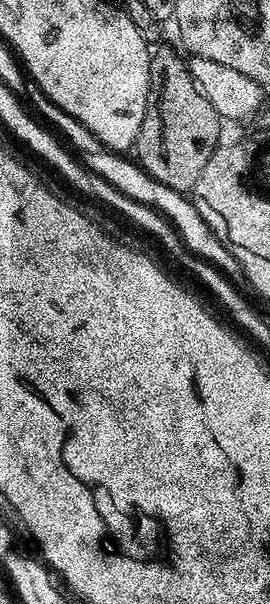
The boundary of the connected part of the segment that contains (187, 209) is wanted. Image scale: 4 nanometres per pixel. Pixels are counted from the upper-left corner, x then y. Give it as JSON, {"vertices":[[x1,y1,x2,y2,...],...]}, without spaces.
{"vertices":[[37,87,31,88,30,101,38,108,36,110,39,118,51,121,55,125,53,128,57,130,63,138,67,137,80,152,86,156,85,164,88,166,90,173,103,177,108,183,114,185,122,193,133,197,146,205,153,206,159,213,166,218,177,230,190,253,197,255,203,262,209,263,217,267,221,274,236,288,239,293,246,295,251,292,250,281,244,275,244,271,240,267,240,263,236,263,236,259,218,240,216,235,204,223,204,219,198,214,198,210,194,208,193,200,189,196,177,193,175,189,164,187,164,183,160,183,156,179,152,179,142,169,141,165,135,163,129,156,123,155,118,151,111,151,92,135,92,131,88,131,78,122,72,115,68,115,60,107,56,107,48,98,40,92]]}

